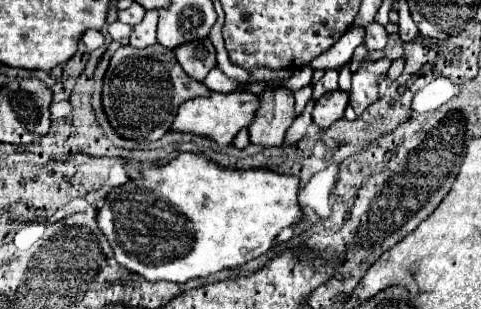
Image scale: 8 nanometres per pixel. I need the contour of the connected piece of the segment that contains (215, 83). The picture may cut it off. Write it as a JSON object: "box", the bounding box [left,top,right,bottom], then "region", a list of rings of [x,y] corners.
{"box":[203,66,241,92],"region":[[[215,66],[215,68],[207,74],[207,78],[205,78],[203,82],[205,82],[205,86],[207,86],[209,90],[215,90],[215,92],[241,90],[241,84],[235,82],[235,80],[231,80],[231,78],[227,78],[227,76],[219,70],[219,66]]]}

